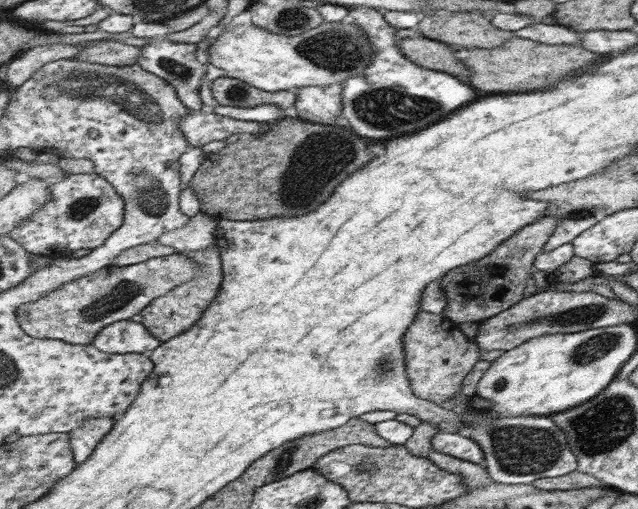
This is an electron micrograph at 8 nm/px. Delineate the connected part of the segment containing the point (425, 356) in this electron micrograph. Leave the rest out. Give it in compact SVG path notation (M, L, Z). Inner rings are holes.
M419 311L405 337L407 375L410 377L411 389L416 396L425 401L442 404L461 388L464 377L479 361L480 352L476 342L470 342L462 334L457 324L444 315Z

